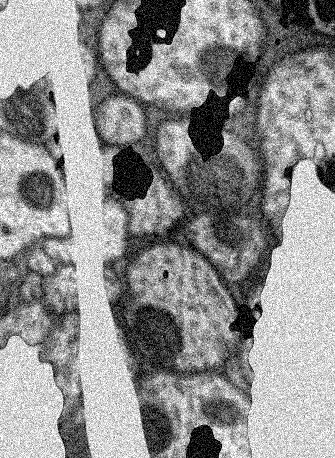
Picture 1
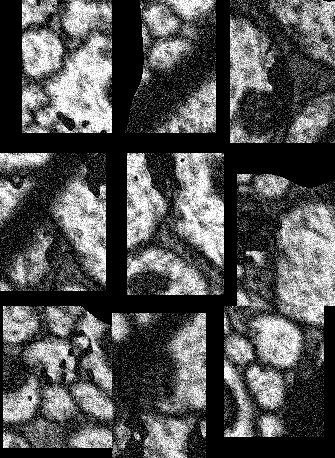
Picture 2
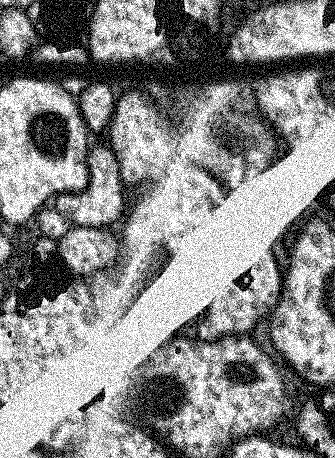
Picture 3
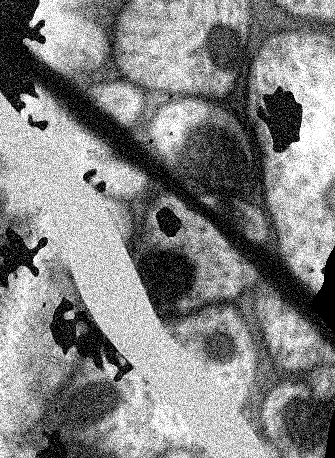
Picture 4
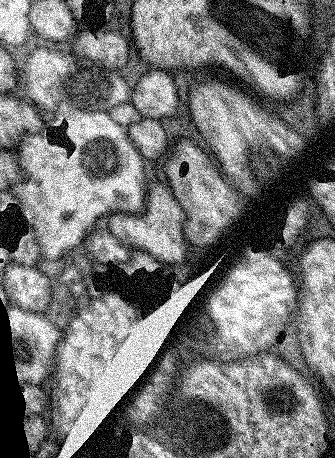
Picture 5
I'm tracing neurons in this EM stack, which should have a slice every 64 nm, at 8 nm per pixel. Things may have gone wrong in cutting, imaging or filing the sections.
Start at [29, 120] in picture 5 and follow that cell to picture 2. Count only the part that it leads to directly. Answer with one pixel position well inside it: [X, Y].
[40, 50]

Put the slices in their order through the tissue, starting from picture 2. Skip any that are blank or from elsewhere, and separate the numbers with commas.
2, 4, 3, 1, 5

